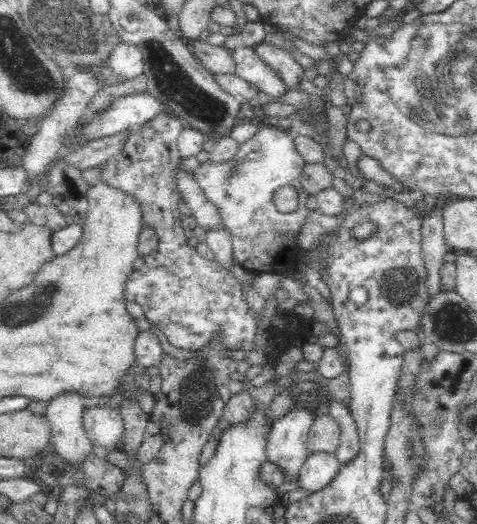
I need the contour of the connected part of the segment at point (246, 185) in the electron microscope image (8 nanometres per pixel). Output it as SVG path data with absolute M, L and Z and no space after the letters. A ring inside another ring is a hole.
M260 124L256 134L239 146L239 152L232 160L219 164L206 161L192 173L198 188L202 190L206 200L218 209L222 222L230 233L234 248L233 256L249 272L281 275L286 272L292 273L297 267L299 257L305 252L299 247L297 239L301 235L309 212L306 208L308 195L301 184L302 170L306 164L302 156L296 153L294 134L290 130ZM284 186L296 188L299 196L298 208L288 214L280 212L273 201L274 192Z

